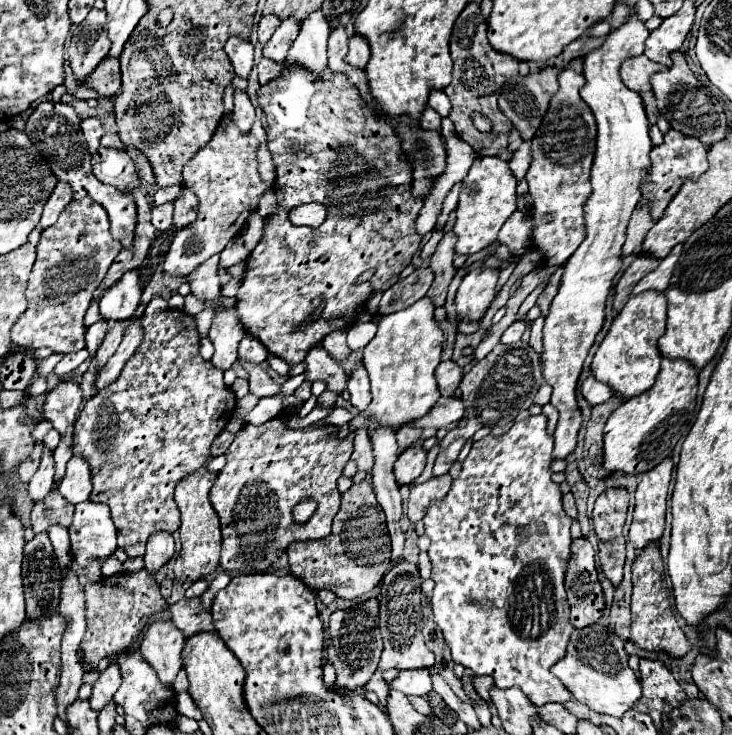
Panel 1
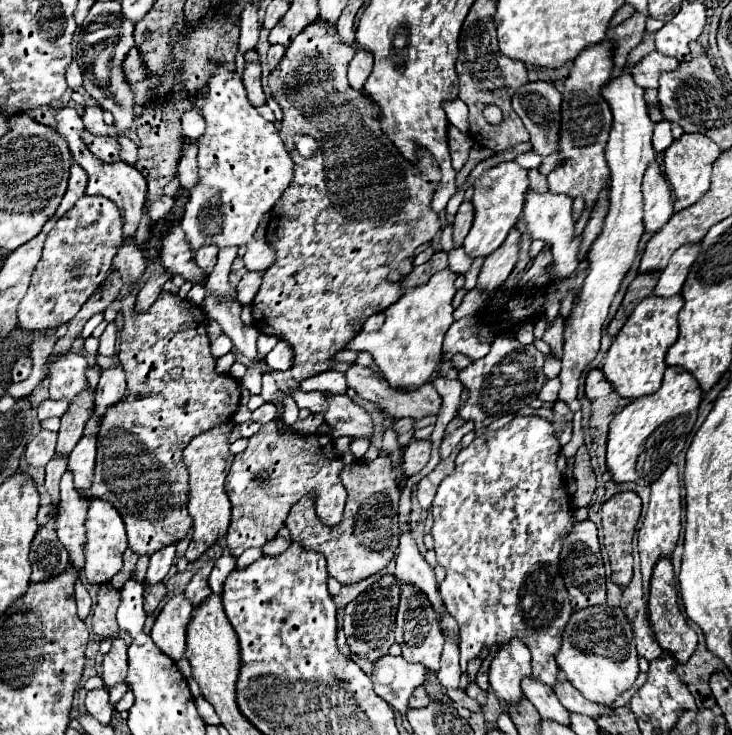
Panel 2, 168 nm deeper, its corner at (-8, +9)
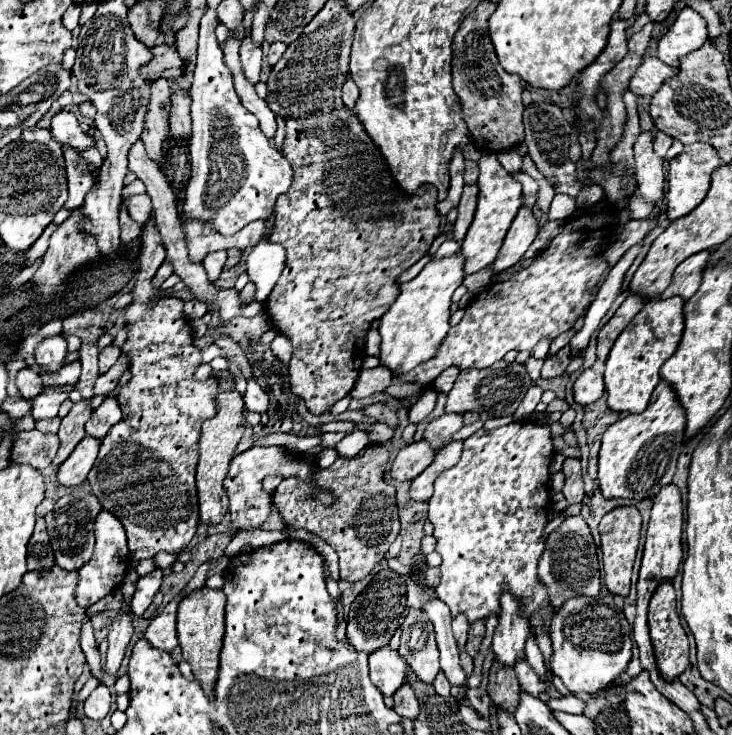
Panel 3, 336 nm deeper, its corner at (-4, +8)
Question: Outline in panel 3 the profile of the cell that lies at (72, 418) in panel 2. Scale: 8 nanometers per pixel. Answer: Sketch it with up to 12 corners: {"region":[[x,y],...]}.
{"region":[[124,355],[106,373],[98,375],[94,393],[114,391],[128,359]]}

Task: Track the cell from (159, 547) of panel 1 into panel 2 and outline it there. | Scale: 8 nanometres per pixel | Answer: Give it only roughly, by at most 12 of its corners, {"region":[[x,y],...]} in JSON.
{"region":[[176,546],[150,556],[144,584],[154,586],[168,574]]}

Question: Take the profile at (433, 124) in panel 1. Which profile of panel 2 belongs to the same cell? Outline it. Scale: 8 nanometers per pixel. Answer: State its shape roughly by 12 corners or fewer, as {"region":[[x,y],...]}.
{"region":[[448,128],[454,170],[462,170],[472,142],[458,128]]}

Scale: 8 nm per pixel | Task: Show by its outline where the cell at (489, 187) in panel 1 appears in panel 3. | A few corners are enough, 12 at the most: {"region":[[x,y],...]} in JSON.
{"region":[[494,153],[478,159],[478,209],[462,241],[466,273],[488,267],[522,207]]}

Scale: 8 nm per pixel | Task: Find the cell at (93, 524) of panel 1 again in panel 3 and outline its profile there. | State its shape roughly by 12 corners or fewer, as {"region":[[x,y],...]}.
{"region":[[106,509],[96,547],[80,567],[76,601],[90,607],[122,585],[130,567],[126,533]]}

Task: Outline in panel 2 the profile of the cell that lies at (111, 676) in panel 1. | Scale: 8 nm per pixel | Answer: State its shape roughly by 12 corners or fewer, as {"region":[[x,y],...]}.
{"region":[[114,638],[102,660],[102,680],[108,688],[126,680],[126,648]]}

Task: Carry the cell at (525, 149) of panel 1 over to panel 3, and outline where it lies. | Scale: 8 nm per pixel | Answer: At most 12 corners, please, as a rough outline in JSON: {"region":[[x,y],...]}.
{"region":[[516,149],[500,151],[498,161],[510,173],[520,171]]}

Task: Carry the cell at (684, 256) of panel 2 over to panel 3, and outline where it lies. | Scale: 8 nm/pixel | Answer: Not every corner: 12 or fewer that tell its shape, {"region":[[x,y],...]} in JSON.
{"region":[[708,251],[684,259],[660,295],[690,299],[700,287]]}

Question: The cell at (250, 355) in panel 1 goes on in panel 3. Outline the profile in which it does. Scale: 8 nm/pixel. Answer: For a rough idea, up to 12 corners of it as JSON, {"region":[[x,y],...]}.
{"region":[[278,333],[272,341],[274,357],[282,365],[290,363],[292,343]]}

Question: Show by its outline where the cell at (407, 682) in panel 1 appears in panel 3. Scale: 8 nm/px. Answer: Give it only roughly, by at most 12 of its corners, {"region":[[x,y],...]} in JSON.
{"region":[[390,647],[370,655],[370,679],[384,697],[406,683],[406,661]]}

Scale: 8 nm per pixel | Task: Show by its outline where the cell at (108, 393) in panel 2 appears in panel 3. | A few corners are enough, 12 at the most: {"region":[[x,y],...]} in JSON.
{"region":[[108,395],[92,411],[86,435],[102,439],[122,419],[120,403]]}

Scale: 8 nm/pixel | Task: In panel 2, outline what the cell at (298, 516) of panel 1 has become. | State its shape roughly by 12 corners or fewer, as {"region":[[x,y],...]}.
{"region":[[354,460],[340,472],[340,524],[316,516],[314,495],[286,528],[328,554],[328,574],[356,584],[398,548],[400,488],[392,460]]}

